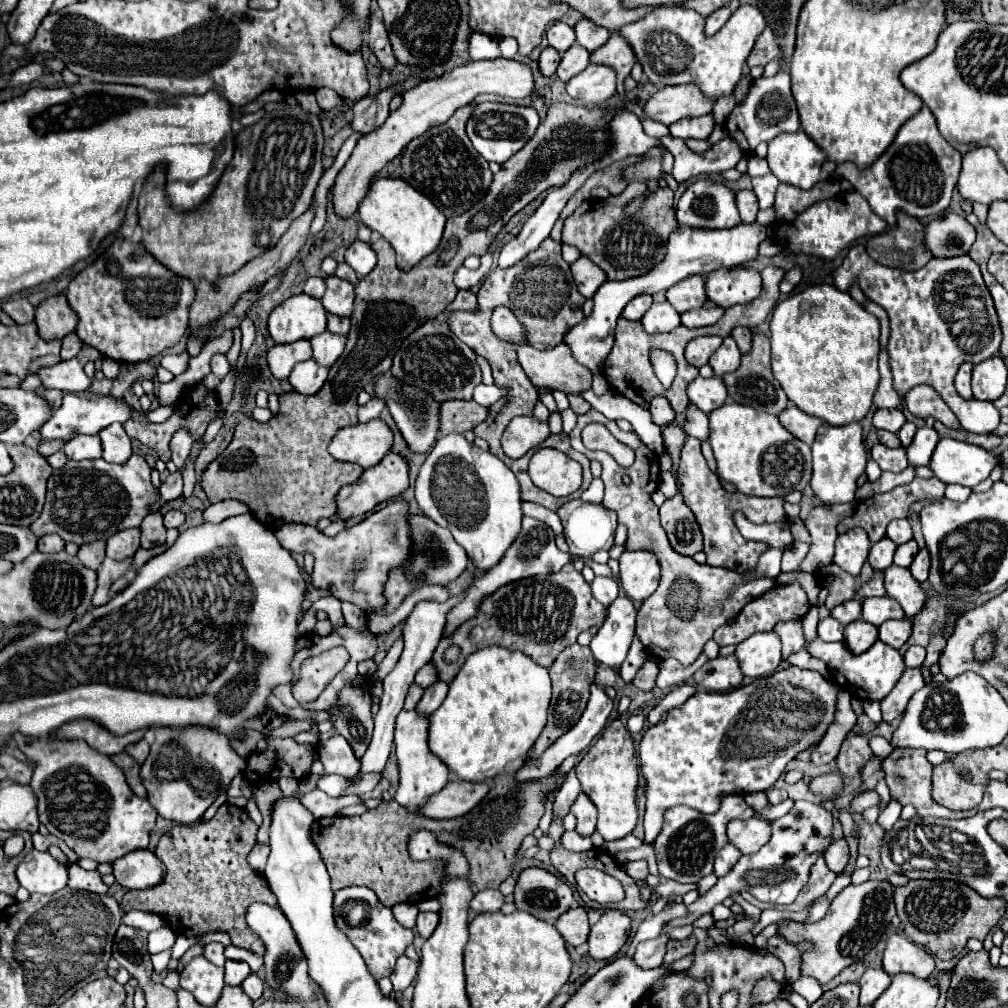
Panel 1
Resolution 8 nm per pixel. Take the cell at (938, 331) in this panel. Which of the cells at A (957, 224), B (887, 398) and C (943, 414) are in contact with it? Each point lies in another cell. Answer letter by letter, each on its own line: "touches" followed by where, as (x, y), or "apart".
A: touches (950, 256)
B: touches (892, 376)
C: touches (939, 396)

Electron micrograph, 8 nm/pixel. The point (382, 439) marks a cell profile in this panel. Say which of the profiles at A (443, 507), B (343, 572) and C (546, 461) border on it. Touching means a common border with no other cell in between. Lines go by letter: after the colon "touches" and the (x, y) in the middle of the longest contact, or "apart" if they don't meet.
A: apart
B: apart
C: apart

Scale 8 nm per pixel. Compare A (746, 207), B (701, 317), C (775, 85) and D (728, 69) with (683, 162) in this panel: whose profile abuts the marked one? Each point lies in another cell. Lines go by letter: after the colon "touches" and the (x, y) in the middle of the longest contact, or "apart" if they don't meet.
A: apart
B: apart
C: touches (736, 143)
D: apart

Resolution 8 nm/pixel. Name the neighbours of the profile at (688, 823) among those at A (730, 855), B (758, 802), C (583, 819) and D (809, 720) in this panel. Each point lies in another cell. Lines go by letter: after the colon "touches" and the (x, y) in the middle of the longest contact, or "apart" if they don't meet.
A: touches (715, 857)
B: touches (748, 804)
C: apart
D: touches (694, 808)

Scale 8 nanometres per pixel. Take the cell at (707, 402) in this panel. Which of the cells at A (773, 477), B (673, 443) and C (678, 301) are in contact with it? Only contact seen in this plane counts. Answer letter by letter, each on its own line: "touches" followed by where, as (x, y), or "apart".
A: touches (717, 408)
B: apart
C: apart

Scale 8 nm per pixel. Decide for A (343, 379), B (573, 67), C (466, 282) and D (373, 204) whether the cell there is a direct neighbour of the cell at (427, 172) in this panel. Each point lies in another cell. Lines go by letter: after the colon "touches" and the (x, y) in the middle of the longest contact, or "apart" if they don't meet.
A: touches (476, 202)
B: apart
C: apart
D: touches (424, 195)

